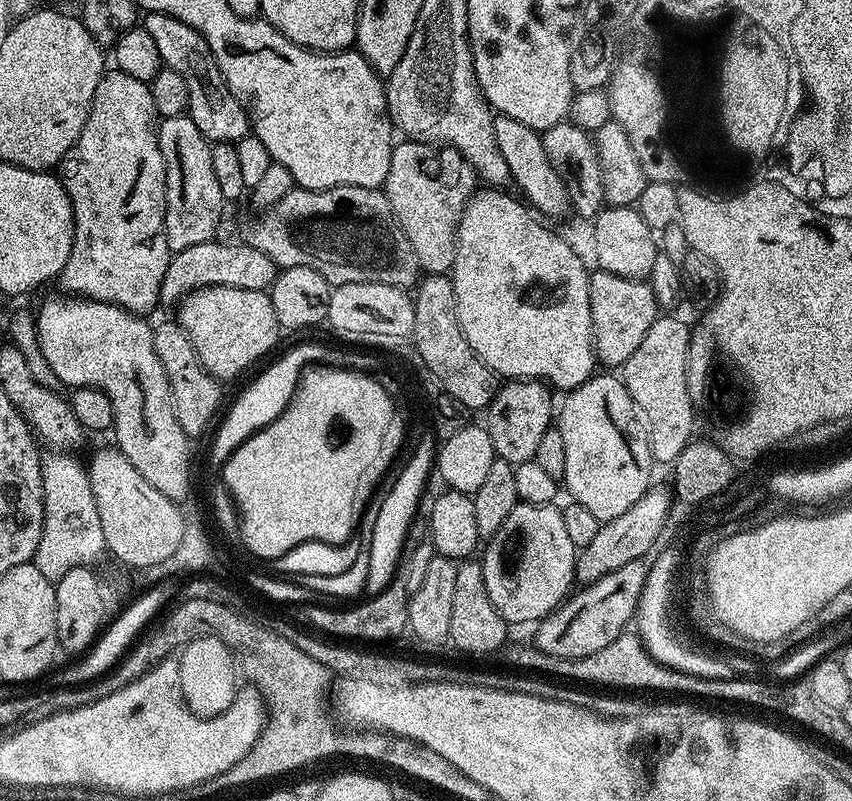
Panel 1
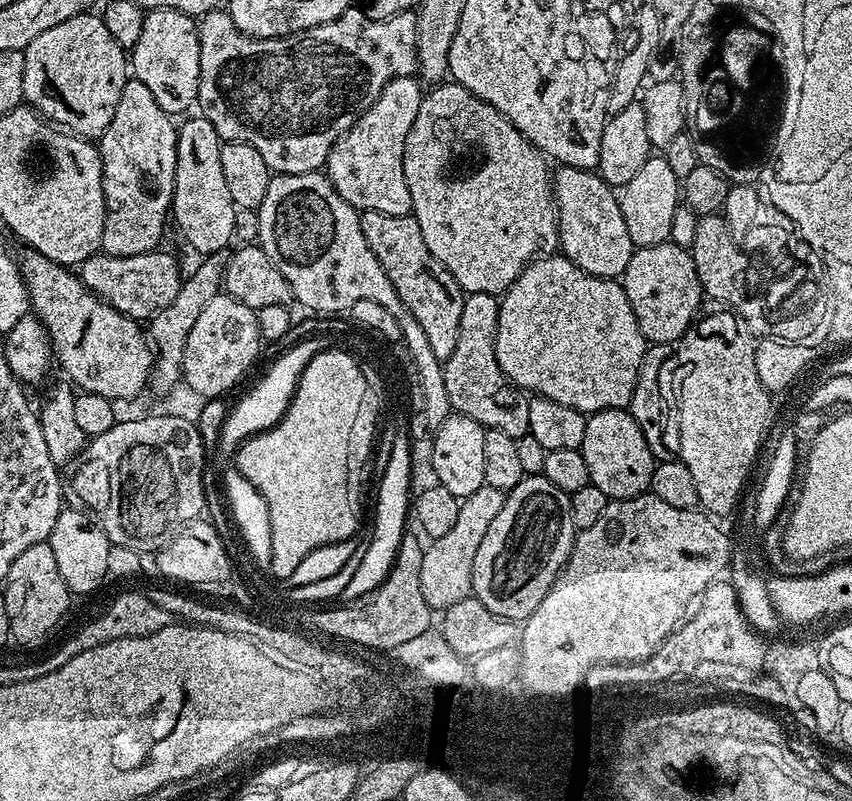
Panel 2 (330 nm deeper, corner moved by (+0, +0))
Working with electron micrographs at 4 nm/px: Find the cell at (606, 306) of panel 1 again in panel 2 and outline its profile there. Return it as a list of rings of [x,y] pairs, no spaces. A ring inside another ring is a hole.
[[[669,242],[658,246],[636,248],[632,253],[629,264],[626,265],[622,283],[626,290],[626,298],[630,298],[634,318],[638,318],[640,333],[644,335],[645,341],[652,344],[675,345],[687,328],[697,319],[698,313],[701,311],[699,308],[702,293],[698,282],[698,270],[694,270],[692,253],[689,249],[677,244]]]

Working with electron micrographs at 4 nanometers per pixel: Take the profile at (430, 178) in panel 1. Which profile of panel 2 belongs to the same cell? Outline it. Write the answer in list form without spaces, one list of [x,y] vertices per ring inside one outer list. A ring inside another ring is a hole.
[[[440,82],[423,93],[418,106],[418,118],[414,118],[414,126],[410,126],[410,134],[406,138],[404,147],[404,173],[406,174],[406,186],[410,186],[410,198],[412,199],[411,215],[416,217],[418,226],[422,229],[422,238],[426,238],[426,250],[450,270],[454,282],[463,288],[465,293],[481,292],[494,297],[501,297],[507,292],[510,285],[519,278],[522,270],[527,268],[533,260],[552,254],[558,248],[558,221],[556,218],[556,201],[552,194],[552,176],[550,175],[549,161],[544,153],[530,143],[515,126],[508,121],[490,102],[470,94],[461,84],[455,82]]]

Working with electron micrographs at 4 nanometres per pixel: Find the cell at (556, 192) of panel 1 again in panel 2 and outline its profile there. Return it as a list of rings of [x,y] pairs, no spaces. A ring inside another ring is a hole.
[[[560,166],[555,169],[552,176],[552,194],[556,201],[558,248],[562,255],[591,276],[623,277],[626,265],[632,257],[634,245],[630,233],[626,230],[626,218],[622,218],[617,193],[595,171]]]

